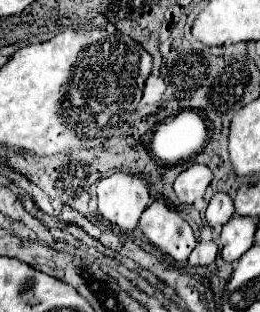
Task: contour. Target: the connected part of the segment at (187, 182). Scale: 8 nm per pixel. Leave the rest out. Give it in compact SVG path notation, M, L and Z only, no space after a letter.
M191 165L187 167L173 183L175 195L181 205L191 205L199 197L203 197L207 185L211 183L213 175L205 165Z

